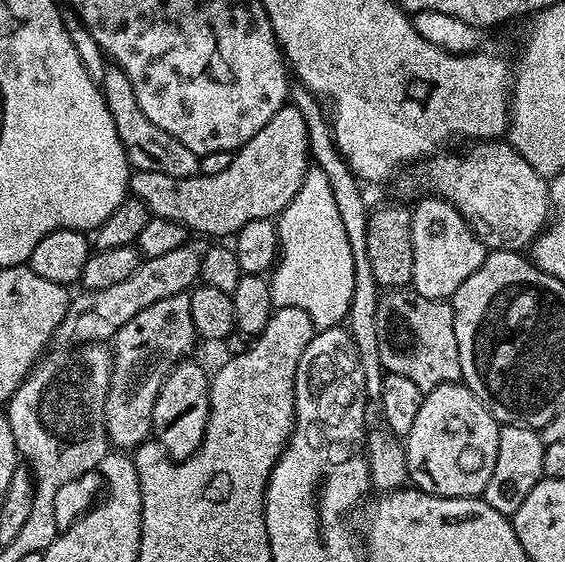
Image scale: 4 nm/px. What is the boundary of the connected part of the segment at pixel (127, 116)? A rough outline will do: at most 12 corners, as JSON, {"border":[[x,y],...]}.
{"border":[[125,71],[101,94],[133,170],[190,178],[199,156],[151,124]]}

